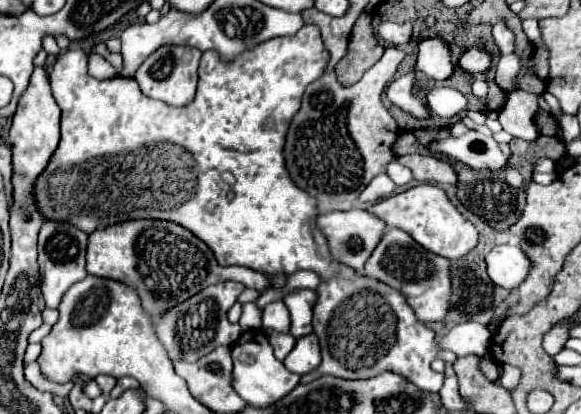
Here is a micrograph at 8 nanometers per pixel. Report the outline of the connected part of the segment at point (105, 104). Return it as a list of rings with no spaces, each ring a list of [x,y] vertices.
[[[306,25],[292,37],[276,37],[274,41],[264,41],[262,45],[250,49],[250,53],[244,53],[242,57],[238,57],[238,61],[234,65],[230,65],[230,67],[222,65],[222,61],[218,61],[218,53],[202,53],[194,101],[184,105],[184,107],[170,107],[170,105],[162,105],[160,101],[154,101],[154,99],[142,95],[142,91],[138,89],[138,83],[134,79],[130,79],[130,77],[126,77],[126,79],[124,77],[116,77],[114,81],[98,81],[98,79],[90,77],[87,69],[88,58],[84,51],[68,49],[56,59],[56,63],[52,67],[52,73],[50,73],[50,87],[52,87],[54,99],[56,99],[61,109],[61,139],[56,153],[52,155],[52,159],[48,163],[48,167],[44,169],[42,177],[38,177],[38,181],[36,181],[36,203],[38,203],[38,209],[42,209],[44,219],[54,217],[54,221],[74,221],[74,225],[78,225],[84,233],[92,233],[98,227],[106,227],[106,225],[112,225],[112,223],[118,223],[118,221],[128,221],[128,219],[142,219],[142,217],[168,219],[168,221],[178,221],[180,225],[186,225],[186,229],[190,229],[196,237],[200,237],[214,251],[216,261],[220,265],[242,265],[242,267],[260,271],[260,273],[264,273],[268,277],[290,275],[290,273],[296,273],[298,269],[314,271],[320,277],[320,285],[316,287],[318,299],[316,299],[316,305],[314,305],[314,321],[312,321],[312,325],[314,325],[314,333],[320,339],[322,363],[314,371],[302,375],[300,383],[314,381],[314,379],[318,379],[320,375],[326,375],[326,373],[338,375],[338,377],[362,379],[362,377],[374,377],[374,375],[384,373],[384,371],[394,371],[394,373],[406,375],[406,379],[410,379],[422,391],[438,393],[442,383],[444,383],[445,376],[444,373],[434,373],[430,369],[430,363],[432,363],[432,359],[438,359],[440,355],[450,353],[450,351],[438,349],[434,331],[428,325],[422,325],[422,323],[416,321],[414,309],[408,305],[408,301],[404,299],[402,293],[392,289],[392,287],[388,287],[386,283],[382,283],[378,279],[370,279],[366,275],[360,275],[352,267],[336,263],[332,259],[330,249],[328,249],[328,239],[316,227],[316,217],[318,217],[316,199],[312,195],[308,195],[304,189],[300,189],[290,179],[290,173],[286,169],[286,161],[284,161],[286,131],[290,127],[292,117],[300,111],[300,103],[302,103],[302,95],[304,95],[306,85],[310,85],[312,81],[316,81],[316,79],[320,79],[324,75],[328,59],[330,59],[330,53],[328,53],[328,49],[322,43],[320,29],[316,25]]]

